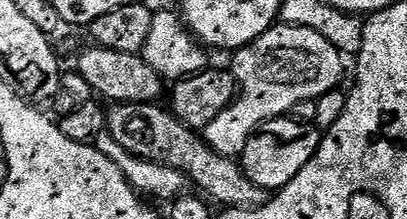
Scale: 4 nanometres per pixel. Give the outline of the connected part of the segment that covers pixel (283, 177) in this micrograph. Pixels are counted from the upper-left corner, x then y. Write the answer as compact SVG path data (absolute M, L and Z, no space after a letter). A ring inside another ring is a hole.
M296 116L271 118L270 121L263 122L255 134L250 136L244 153L238 159L240 165L244 167L246 176L250 176L254 184L270 192L290 184L290 180L294 180L294 176L298 176L298 172L302 172L302 168L310 164L314 152L318 152L320 147L321 131L311 121L299 122L292 117Z

